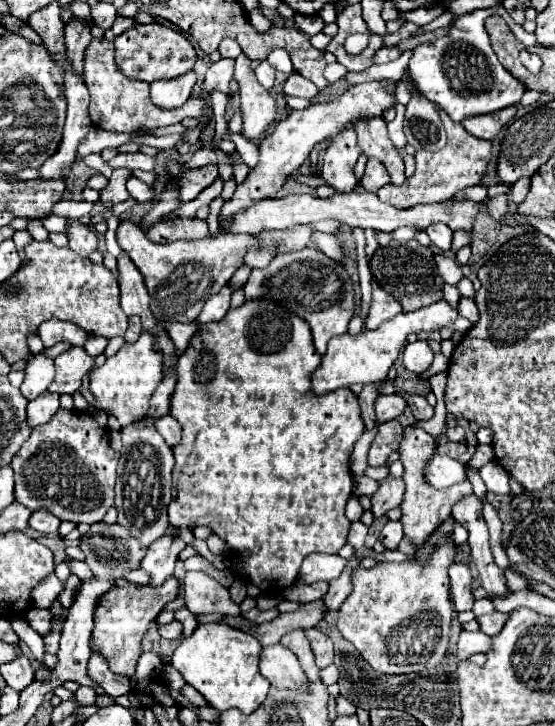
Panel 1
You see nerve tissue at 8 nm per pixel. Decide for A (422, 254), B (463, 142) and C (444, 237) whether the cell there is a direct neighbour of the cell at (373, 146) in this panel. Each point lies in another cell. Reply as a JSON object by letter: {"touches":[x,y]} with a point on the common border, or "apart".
{"A":"apart","B":{"touches":[399,184]},"C":"apart"}

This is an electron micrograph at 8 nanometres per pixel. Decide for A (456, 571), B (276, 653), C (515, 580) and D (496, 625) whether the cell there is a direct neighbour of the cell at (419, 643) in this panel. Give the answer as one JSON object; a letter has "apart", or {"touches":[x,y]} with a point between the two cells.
{"A":{"touches":[449,588]},"B":"apart","C":"apart","D":"apart"}

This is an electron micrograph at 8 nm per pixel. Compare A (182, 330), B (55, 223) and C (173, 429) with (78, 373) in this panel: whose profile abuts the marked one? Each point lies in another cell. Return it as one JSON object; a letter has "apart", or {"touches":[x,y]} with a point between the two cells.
{"A":"apart","B":"apart","C":"apart"}

